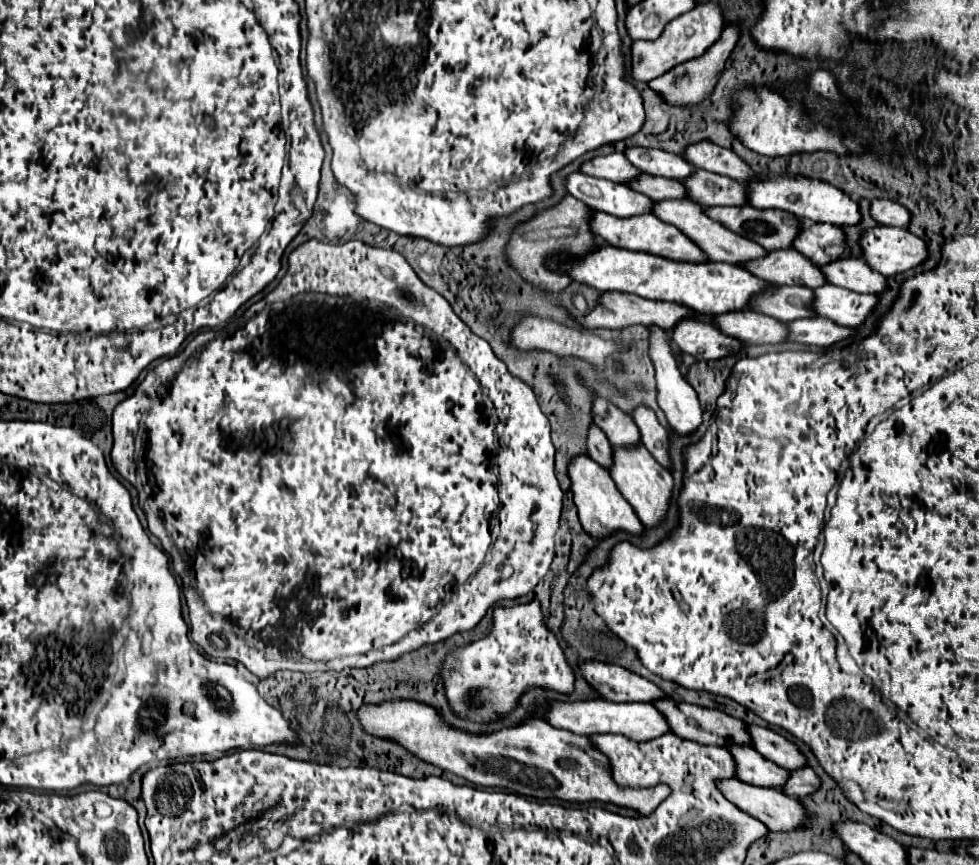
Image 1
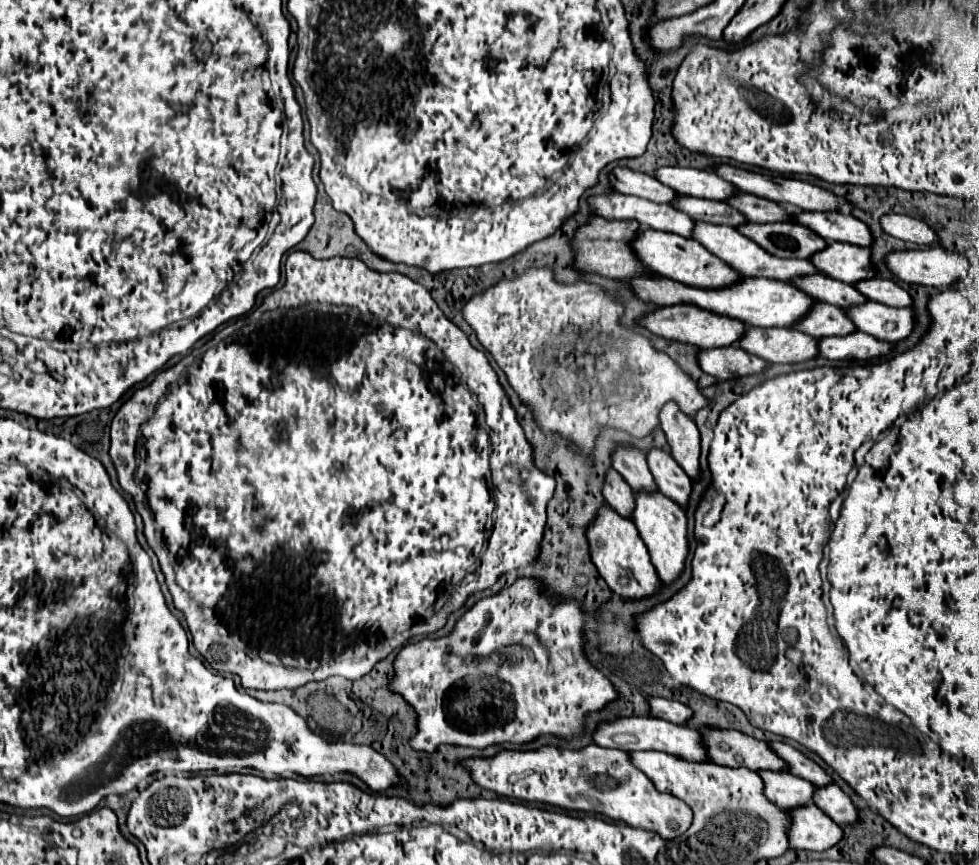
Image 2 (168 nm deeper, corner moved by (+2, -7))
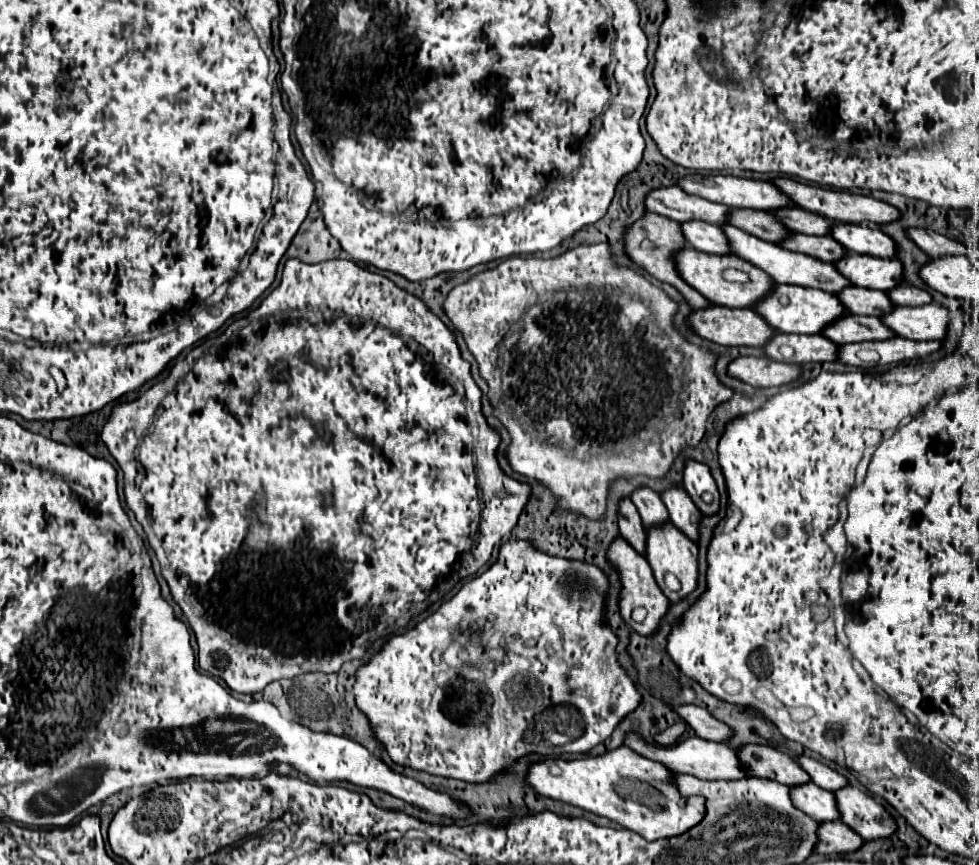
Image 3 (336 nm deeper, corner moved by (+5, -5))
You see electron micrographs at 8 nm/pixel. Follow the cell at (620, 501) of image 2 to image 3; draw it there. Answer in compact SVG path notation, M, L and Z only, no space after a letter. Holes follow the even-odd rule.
M630 497L620 499L620 509L618 509L618 527L620 527L620 535L630 541L630 545L634 549L638 549L638 553L644 553L644 543L646 543L646 533L644 533L644 525L642 519L638 515L638 509L634 507L634 503L630 501Z

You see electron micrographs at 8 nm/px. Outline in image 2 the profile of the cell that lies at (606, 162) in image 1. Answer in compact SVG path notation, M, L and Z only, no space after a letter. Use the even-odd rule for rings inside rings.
M617 167L611 175L611 185L615 191L623 195L635 195L641 199L649 199L653 203L673 203L677 199L677 193L657 181L655 177L641 175L637 171L631 171L627 167Z

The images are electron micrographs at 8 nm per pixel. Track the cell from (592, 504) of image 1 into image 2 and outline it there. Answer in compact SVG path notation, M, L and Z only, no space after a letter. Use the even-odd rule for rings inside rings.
M605 507L601 511L601 519L589 527L589 547L591 547L591 559L599 571L599 575L605 579L609 589L617 593L621 599L633 601L633 599L645 599L663 587L653 563L649 561L649 553L645 543L639 537L639 531L635 529L631 519L625 519L617 515L611 507ZM621 577L629 577L629 585L619 585Z

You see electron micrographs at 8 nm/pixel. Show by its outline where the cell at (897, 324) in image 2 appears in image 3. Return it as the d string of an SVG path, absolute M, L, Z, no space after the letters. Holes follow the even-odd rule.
M930 303L930 305L922 305L922 307L892 307L890 313L882 315L882 323L898 337L904 339L914 339L914 341L930 341L930 339L942 339L946 333L946 325L948 325L948 309Z

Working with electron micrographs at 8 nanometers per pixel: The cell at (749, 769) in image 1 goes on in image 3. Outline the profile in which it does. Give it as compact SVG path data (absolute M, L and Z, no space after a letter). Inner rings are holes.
M808 781L806 785L790 787L790 797L794 801L794 807L798 807L806 815L814 817L814 821L840 819L840 813L836 809L836 801L834 801L834 793L814 785L812 781Z

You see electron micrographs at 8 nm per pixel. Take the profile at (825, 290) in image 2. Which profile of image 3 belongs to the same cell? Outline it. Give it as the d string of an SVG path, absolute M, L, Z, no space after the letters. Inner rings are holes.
M848 285L840 293L836 293L836 297L842 301L842 305L846 305L846 311L854 315L882 317L892 309L892 303L884 291L874 291L866 287Z

